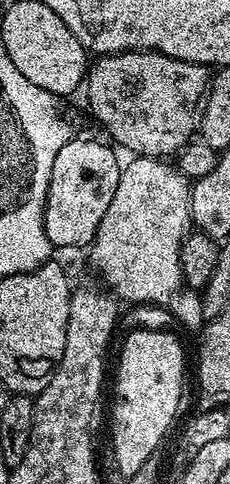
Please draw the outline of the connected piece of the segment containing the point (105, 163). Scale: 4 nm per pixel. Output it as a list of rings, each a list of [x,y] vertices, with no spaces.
[[[76,135],[55,156],[48,194],[44,200],[44,230],[54,247],[88,247],[95,239],[102,223],[102,215],[106,215],[106,207],[110,207],[114,191],[118,191],[122,168],[122,161],[116,158],[117,150],[111,144],[108,145],[103,145],[100,141],[87,141]]]

